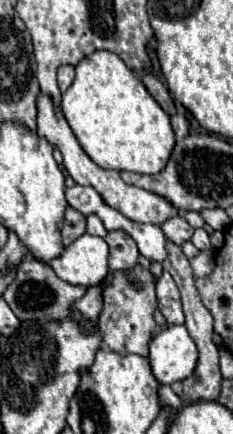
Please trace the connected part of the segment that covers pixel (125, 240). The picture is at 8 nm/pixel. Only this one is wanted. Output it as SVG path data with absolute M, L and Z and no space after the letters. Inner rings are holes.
M111 231L105 237L107 245L109 245L109 271L123 271L129 269L137 263L139 257L139 249L133 243L133 239L129 235L125 235L125 231Z

